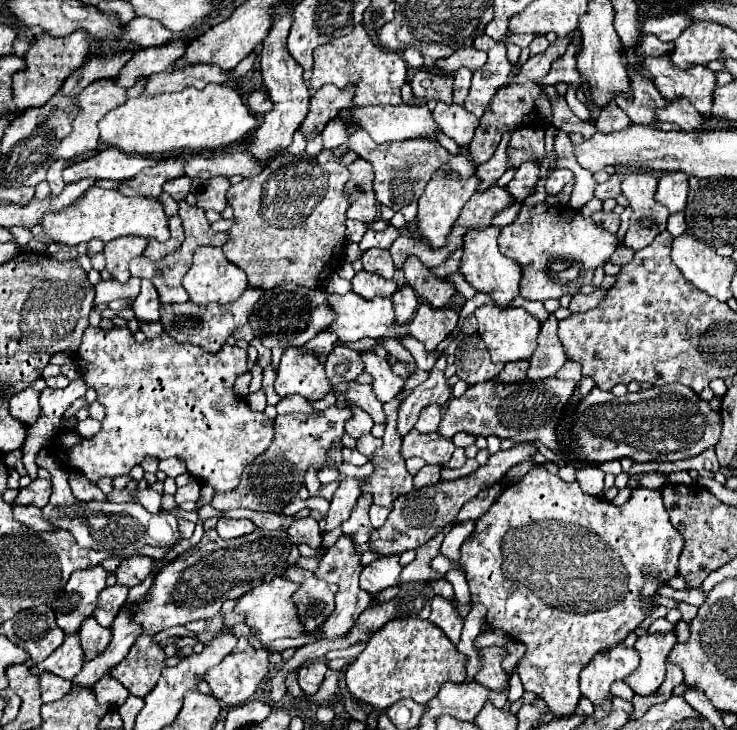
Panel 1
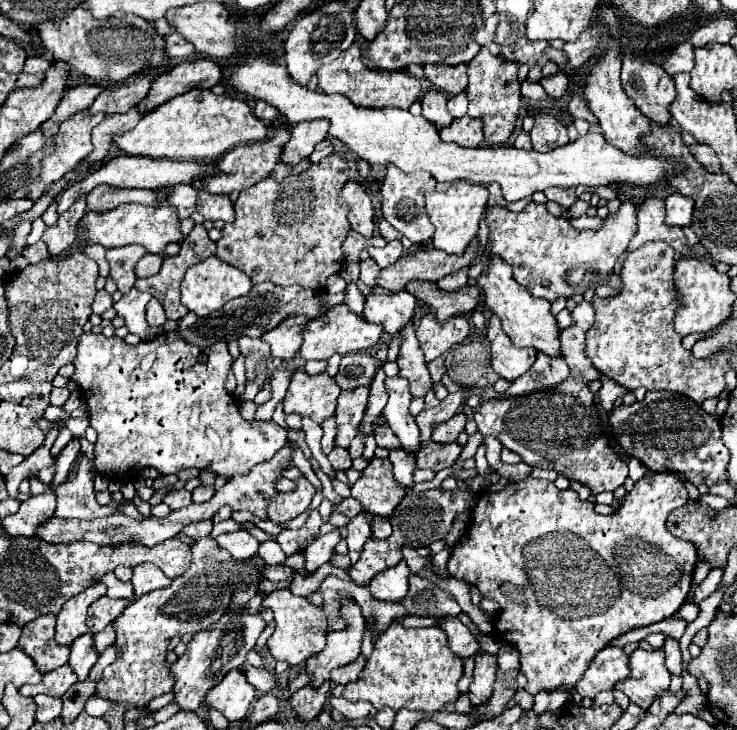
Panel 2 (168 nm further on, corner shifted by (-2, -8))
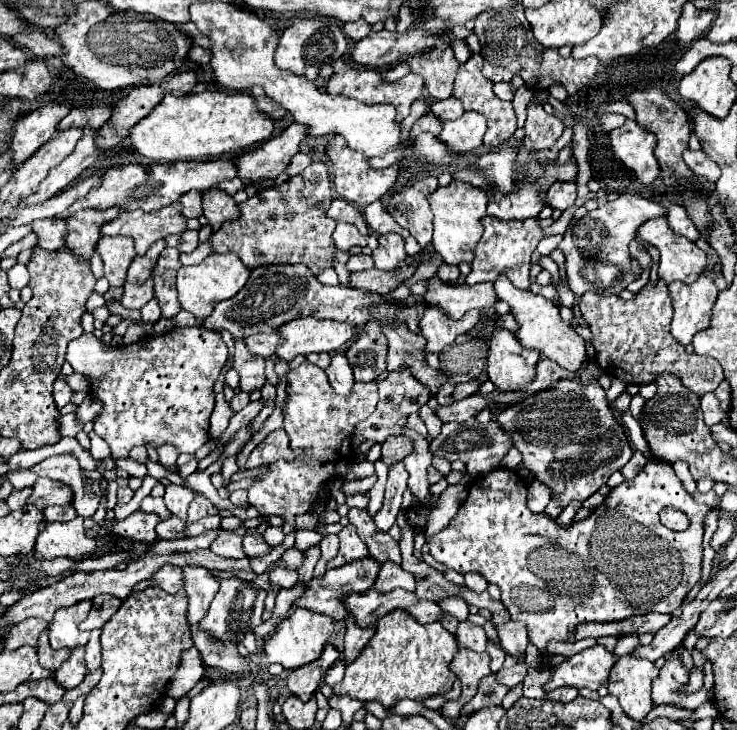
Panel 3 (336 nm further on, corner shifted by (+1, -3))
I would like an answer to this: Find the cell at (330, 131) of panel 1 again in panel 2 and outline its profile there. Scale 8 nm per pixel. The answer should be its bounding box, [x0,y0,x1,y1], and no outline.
[310,140,334,164]

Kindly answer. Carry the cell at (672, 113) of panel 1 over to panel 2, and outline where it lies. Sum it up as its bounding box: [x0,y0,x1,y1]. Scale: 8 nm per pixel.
[688,142,720,172]

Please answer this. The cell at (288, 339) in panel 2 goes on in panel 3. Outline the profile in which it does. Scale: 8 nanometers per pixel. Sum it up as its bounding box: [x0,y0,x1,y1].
[245,333,281,357]

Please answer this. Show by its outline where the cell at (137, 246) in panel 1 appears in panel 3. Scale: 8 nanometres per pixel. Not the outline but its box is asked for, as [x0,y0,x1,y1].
[97,237,135,287]

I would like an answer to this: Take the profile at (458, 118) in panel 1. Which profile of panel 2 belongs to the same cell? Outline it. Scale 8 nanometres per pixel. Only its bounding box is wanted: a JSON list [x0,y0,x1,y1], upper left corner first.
[440,116,484,148]

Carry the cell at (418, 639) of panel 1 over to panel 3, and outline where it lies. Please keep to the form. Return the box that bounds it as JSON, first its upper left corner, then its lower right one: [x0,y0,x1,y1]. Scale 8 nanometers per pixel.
[333,609,459,707]

